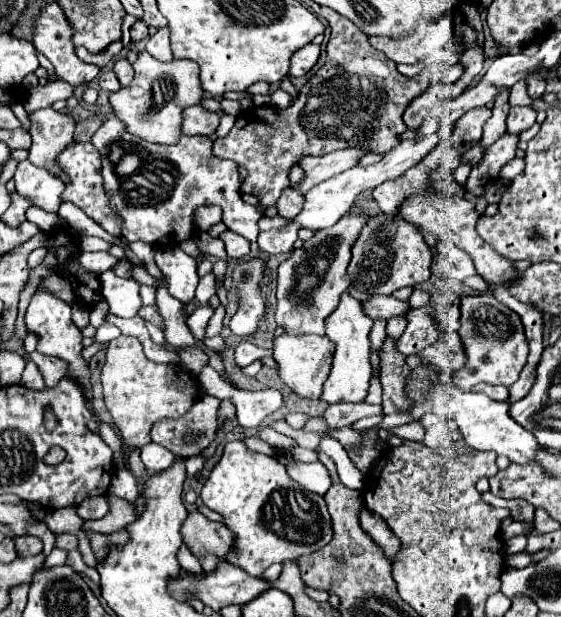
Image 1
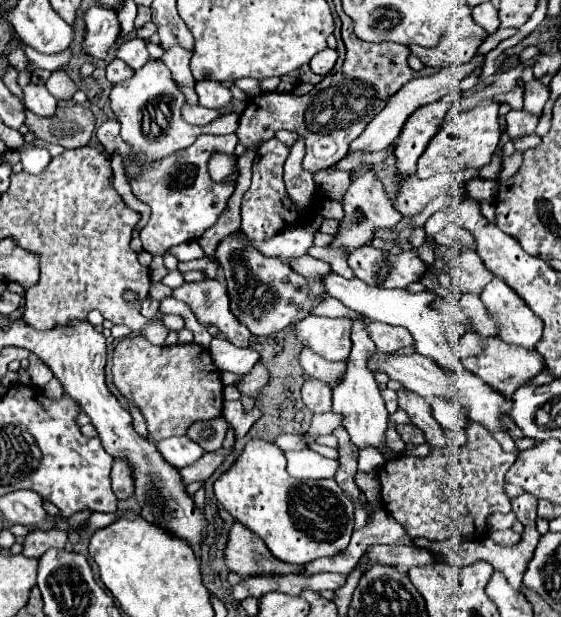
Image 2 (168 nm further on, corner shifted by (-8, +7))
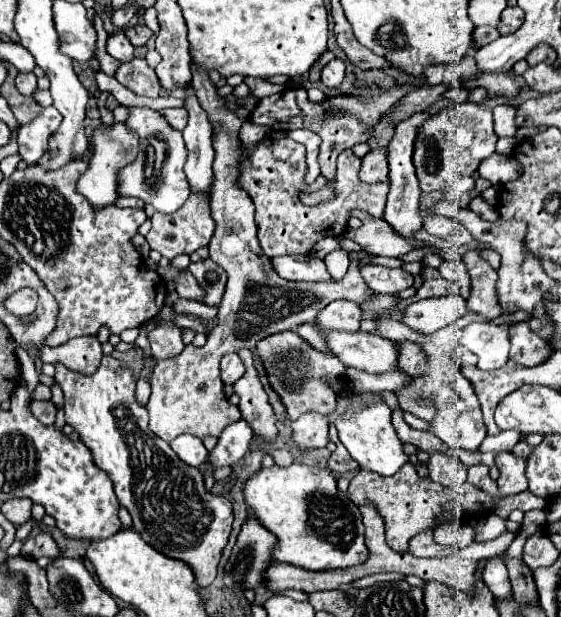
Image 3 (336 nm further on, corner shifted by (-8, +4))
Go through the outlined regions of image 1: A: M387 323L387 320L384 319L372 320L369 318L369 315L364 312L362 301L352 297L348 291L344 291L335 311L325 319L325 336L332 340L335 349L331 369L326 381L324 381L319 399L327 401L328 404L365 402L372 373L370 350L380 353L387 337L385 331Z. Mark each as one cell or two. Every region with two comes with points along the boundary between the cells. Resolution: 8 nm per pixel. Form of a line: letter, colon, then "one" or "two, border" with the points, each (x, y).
A: two, border (373, 320), (368, 336), (371, 349)

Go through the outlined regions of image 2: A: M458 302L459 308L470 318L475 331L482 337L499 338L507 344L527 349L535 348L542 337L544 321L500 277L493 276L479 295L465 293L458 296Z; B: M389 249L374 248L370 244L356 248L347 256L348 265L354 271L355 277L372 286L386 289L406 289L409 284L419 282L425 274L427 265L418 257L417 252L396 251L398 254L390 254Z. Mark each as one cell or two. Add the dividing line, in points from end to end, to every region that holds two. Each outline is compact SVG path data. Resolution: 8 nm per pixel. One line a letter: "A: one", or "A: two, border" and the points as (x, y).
A: two, border (479, 295), (487, 314), (496, 324), (499, 337)
B: one

